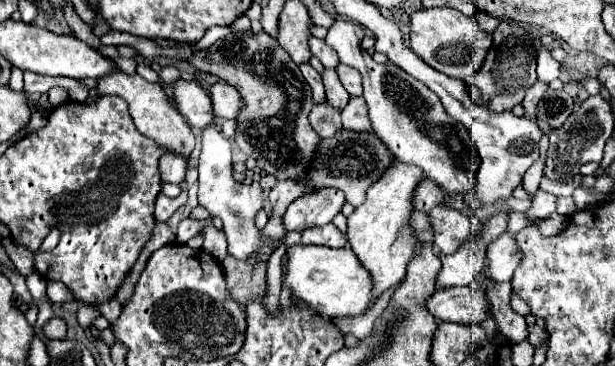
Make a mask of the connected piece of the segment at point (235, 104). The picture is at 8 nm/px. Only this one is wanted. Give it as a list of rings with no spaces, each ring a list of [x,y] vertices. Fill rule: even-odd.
[[[219,81],[211,87],[211,101],[213,101],[213,113],[217,119],[235,119],[243,107],[241,95],[235,87],[231,87],[225,81]]]

